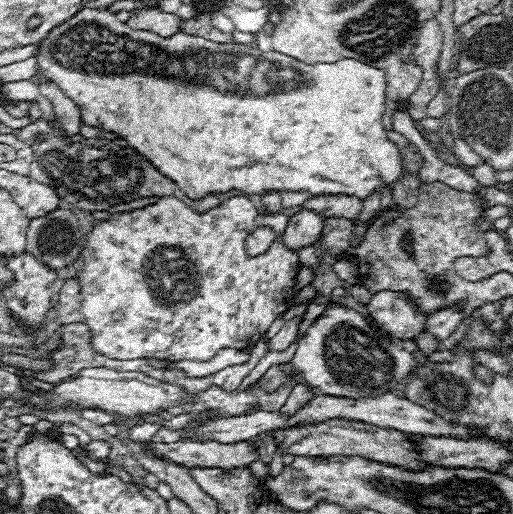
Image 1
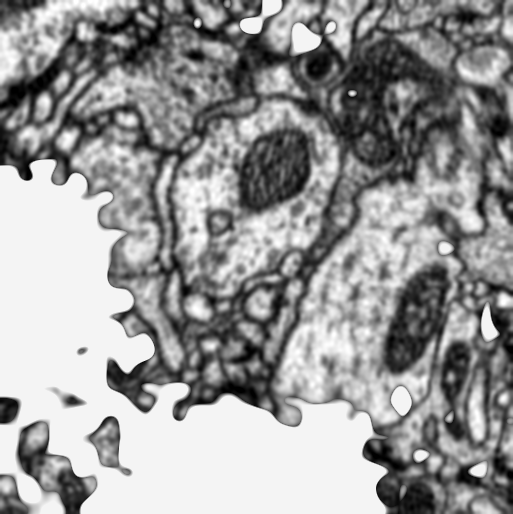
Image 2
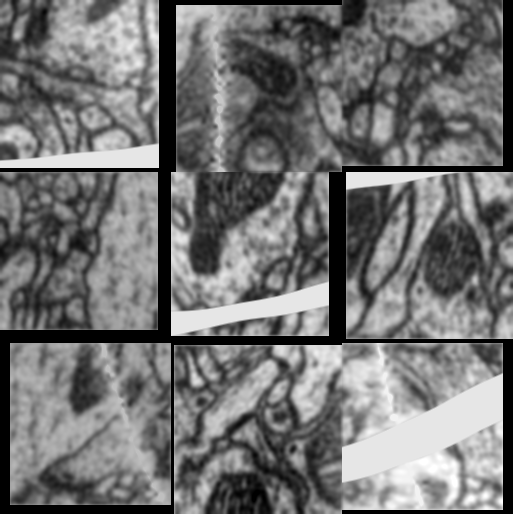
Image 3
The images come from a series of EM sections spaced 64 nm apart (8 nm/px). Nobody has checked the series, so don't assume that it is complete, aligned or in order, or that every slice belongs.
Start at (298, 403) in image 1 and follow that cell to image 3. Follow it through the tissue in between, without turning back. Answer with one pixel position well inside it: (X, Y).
(95, 120)

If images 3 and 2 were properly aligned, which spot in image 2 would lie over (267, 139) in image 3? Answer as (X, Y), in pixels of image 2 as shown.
(441, 161)

